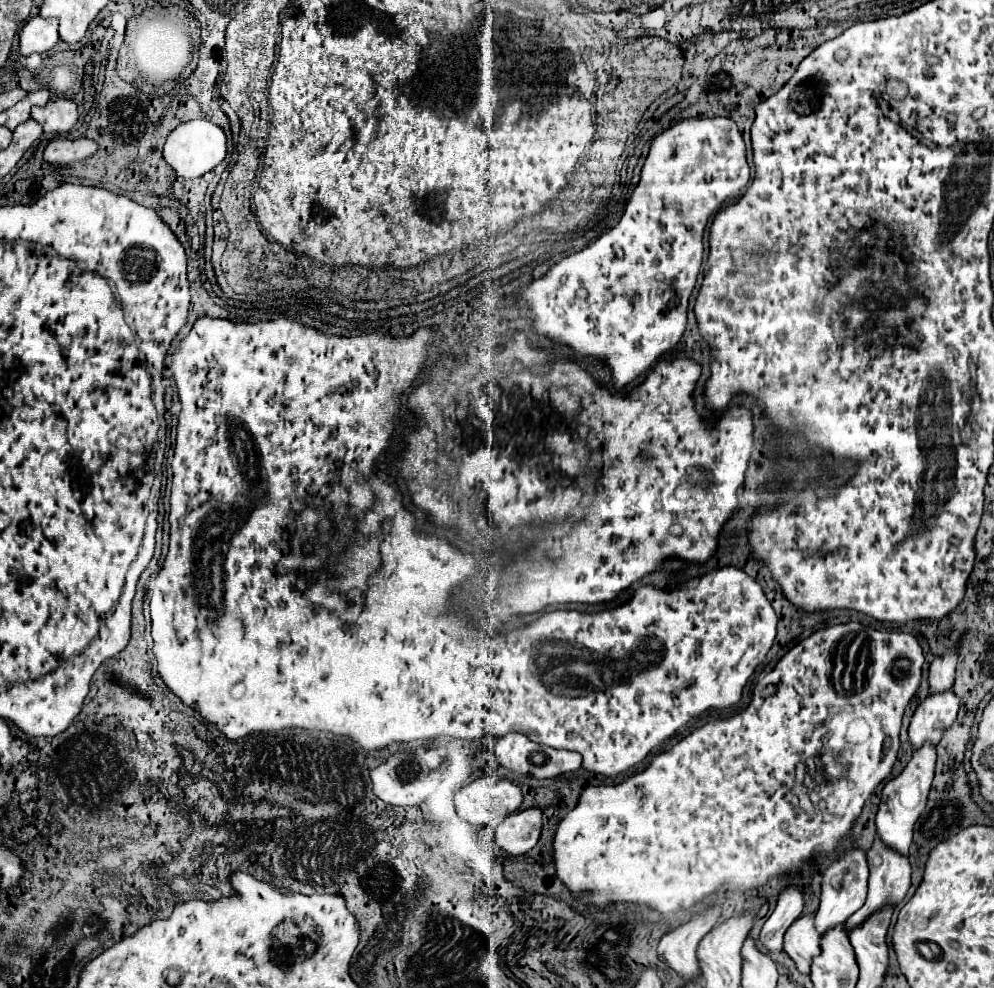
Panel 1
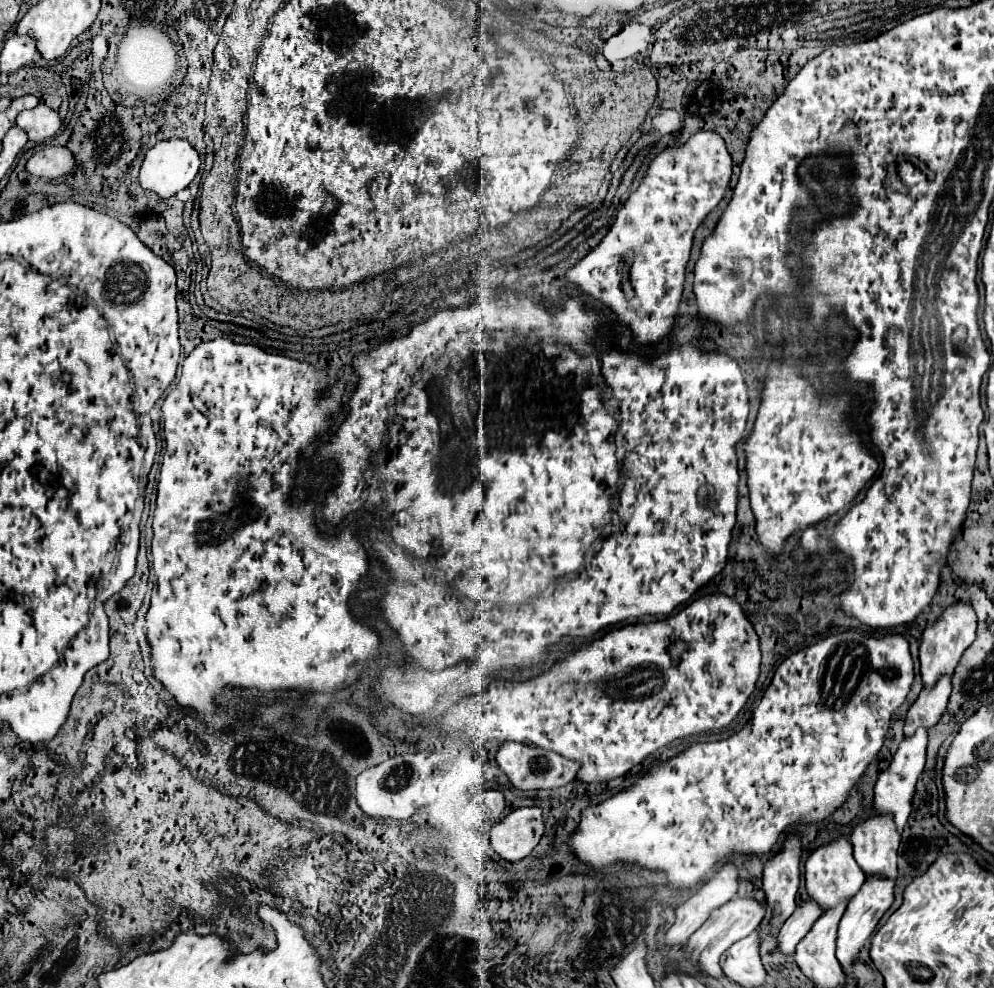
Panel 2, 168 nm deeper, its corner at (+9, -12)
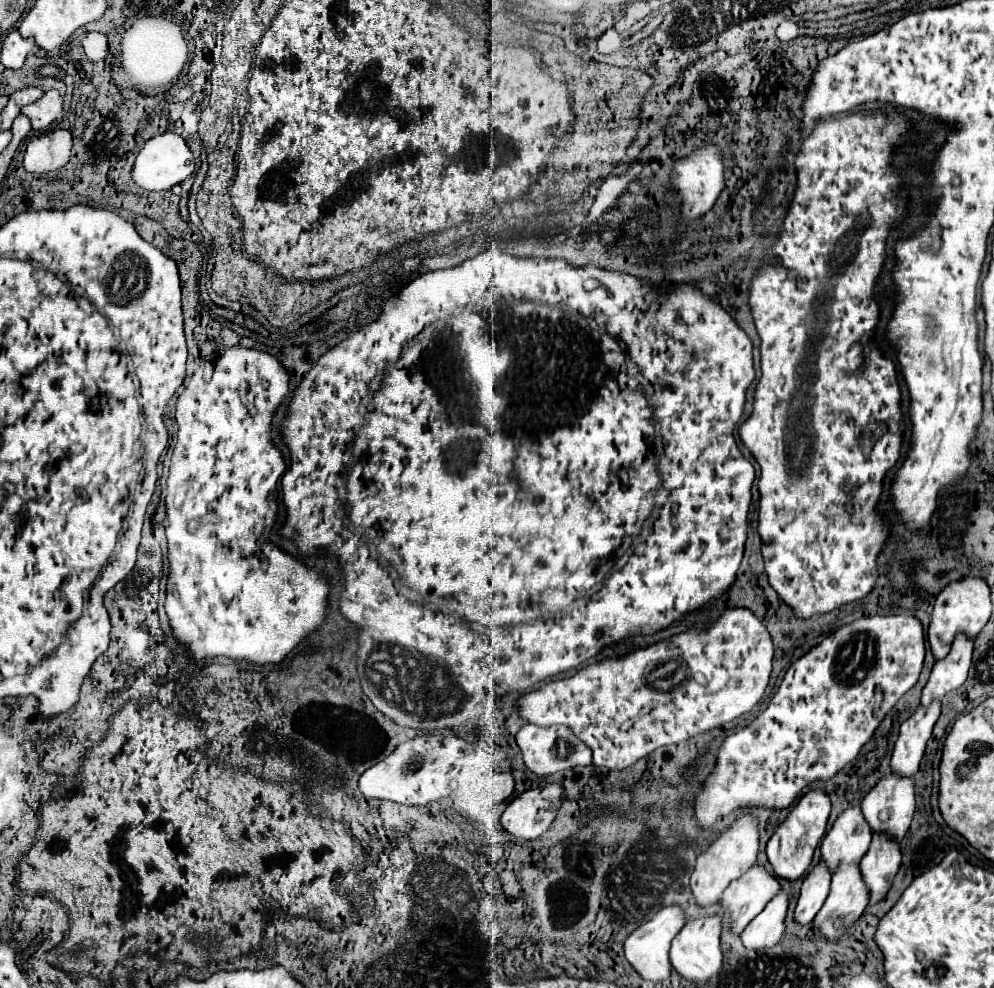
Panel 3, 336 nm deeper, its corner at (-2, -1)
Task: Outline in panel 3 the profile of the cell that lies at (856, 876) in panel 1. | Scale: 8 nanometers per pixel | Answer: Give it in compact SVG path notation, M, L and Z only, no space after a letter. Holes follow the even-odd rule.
M848 808L838 816L830 832L824 836L820 844L822 860L830 868L830 872L836 872L836 866L840 866L840 862L860 864L862 856L868 852L870 840L872 832L860 808Z

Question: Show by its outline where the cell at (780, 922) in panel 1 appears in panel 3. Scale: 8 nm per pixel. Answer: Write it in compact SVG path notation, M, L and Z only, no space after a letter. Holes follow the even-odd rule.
M810 790L808 794L804 794L798 800L798 804L790 810L788 818L772 834L772 838L768 840L768 846L766 846L768 862L772 864L774 874L778 878L794 882L808 870L808 866L812 864L816 846L822 840L822 836L826 834L828 816L830 816L830 798L822 790Z

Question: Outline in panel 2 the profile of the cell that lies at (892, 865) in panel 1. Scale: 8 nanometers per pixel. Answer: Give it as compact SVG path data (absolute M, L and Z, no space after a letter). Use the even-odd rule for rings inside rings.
M873 815L859 821L851 833L855 861L865 875L897 877L897 849L901 835L895 827L893 815Z

